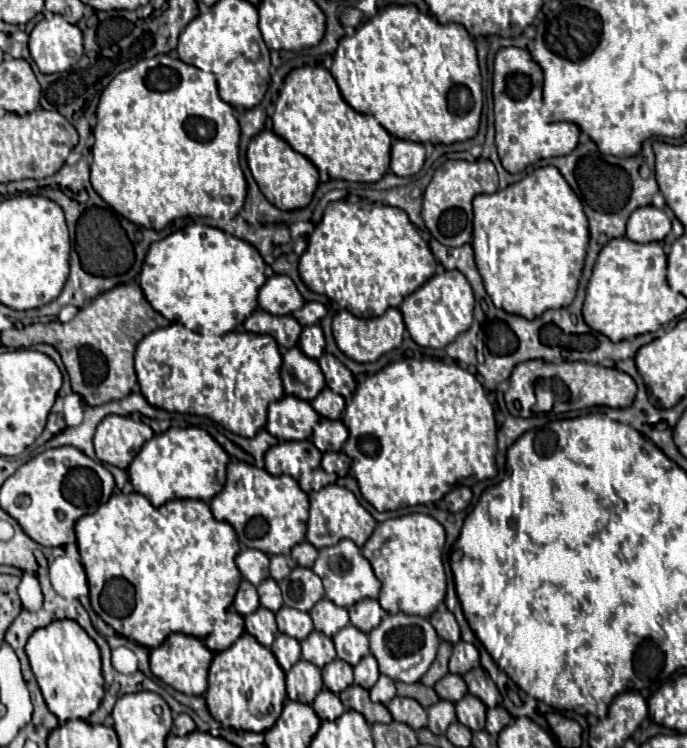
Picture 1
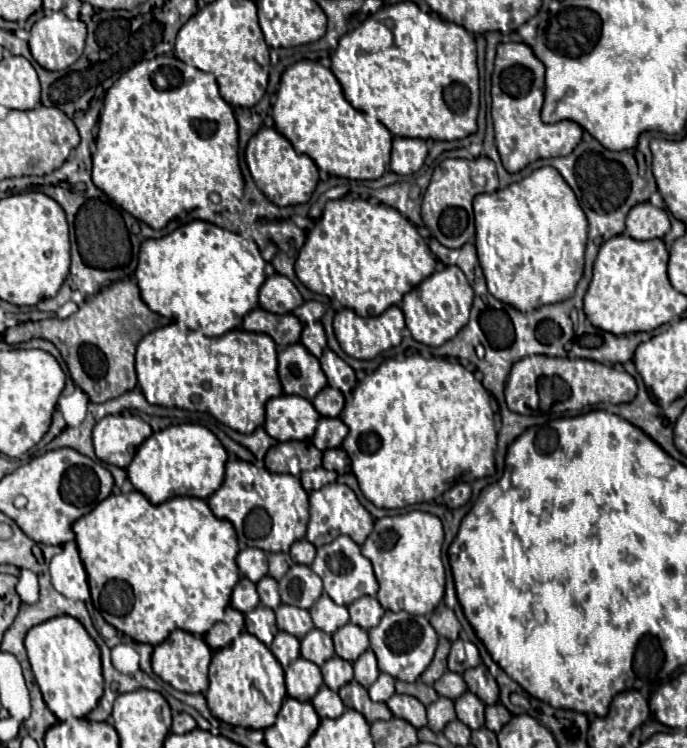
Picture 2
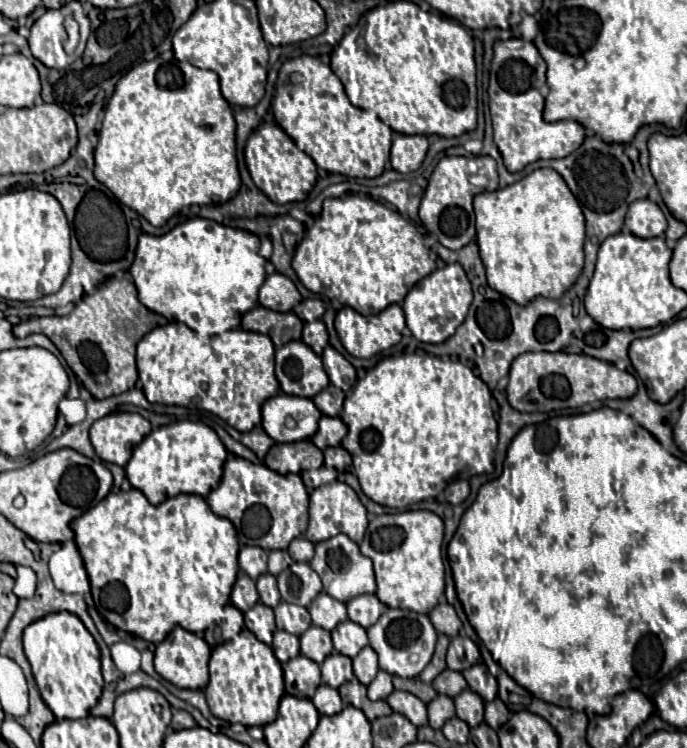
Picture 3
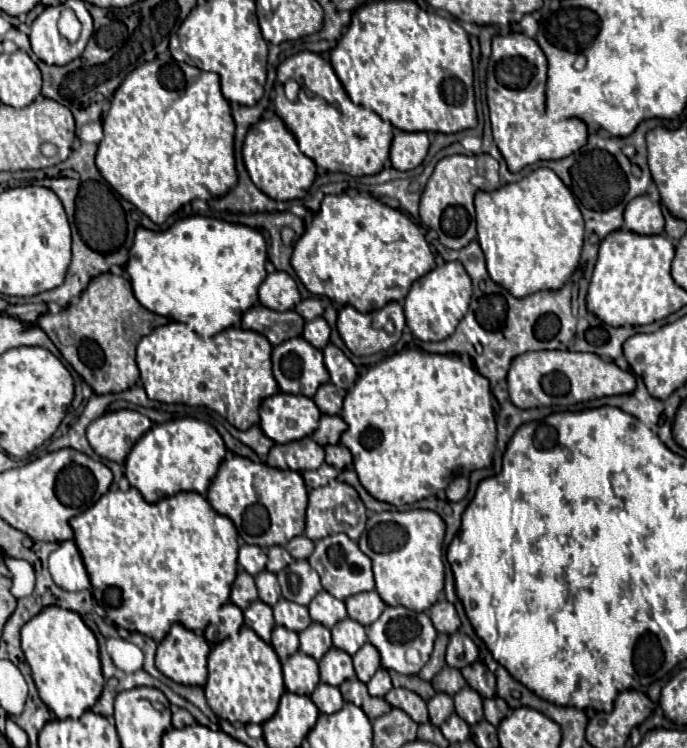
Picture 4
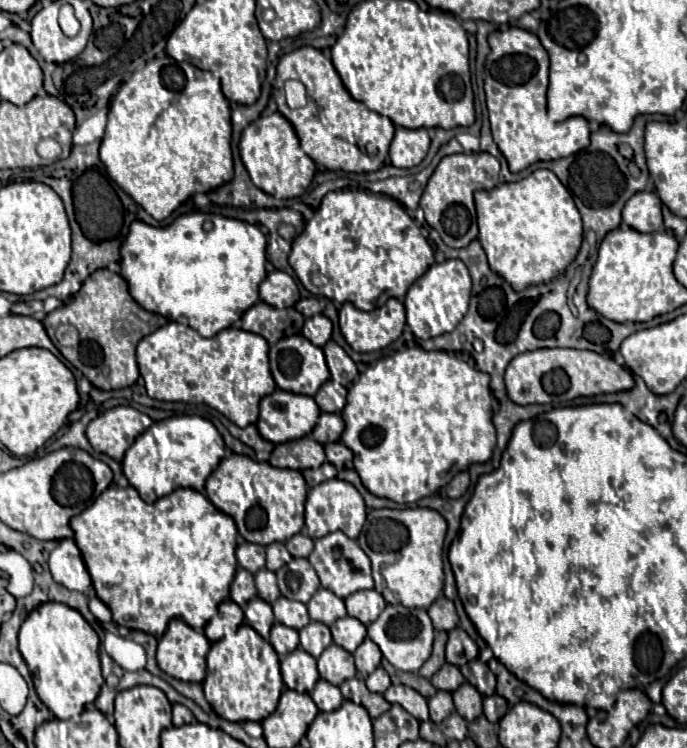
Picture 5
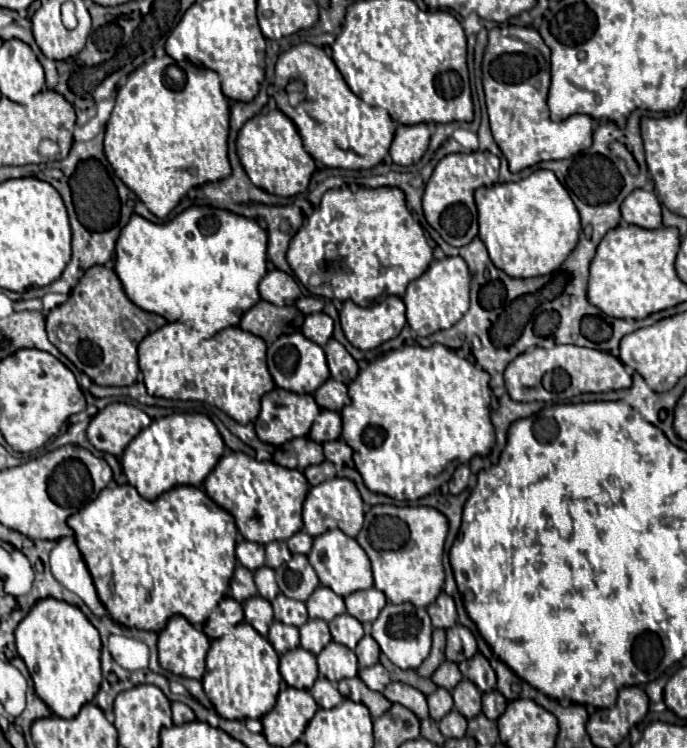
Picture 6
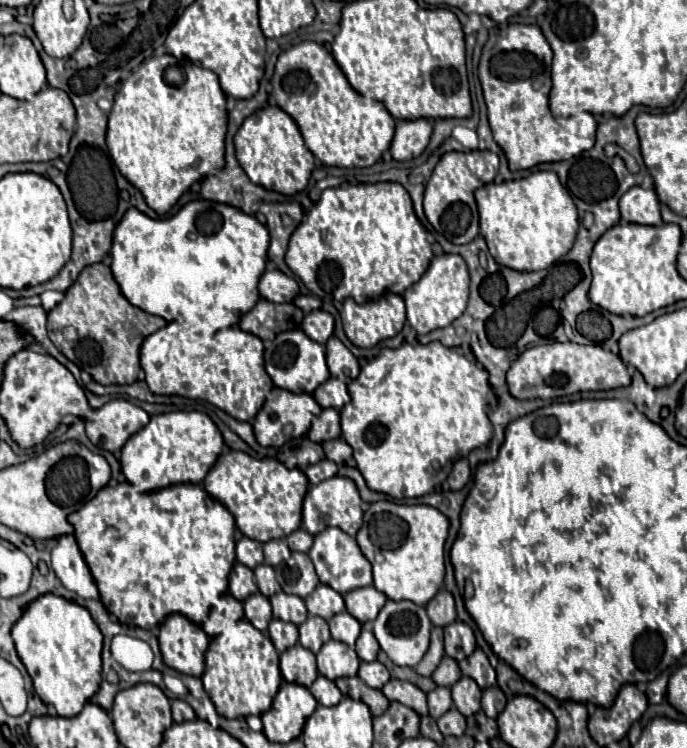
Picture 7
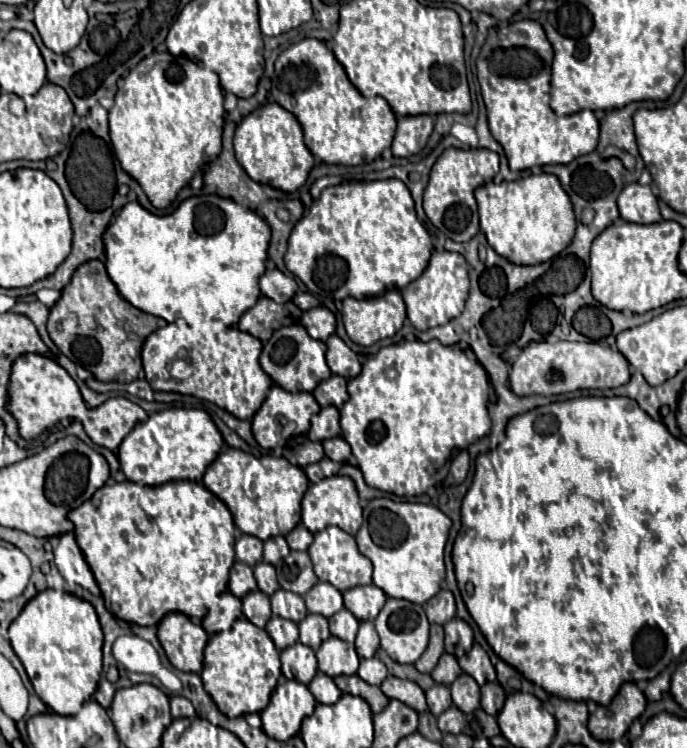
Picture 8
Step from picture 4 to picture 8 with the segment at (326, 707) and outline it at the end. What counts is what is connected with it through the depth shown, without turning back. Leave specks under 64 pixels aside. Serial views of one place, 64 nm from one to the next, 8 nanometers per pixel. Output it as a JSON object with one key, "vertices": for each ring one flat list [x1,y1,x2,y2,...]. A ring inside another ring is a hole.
{"vertices":[[316,672,312,684,308,684,310,692,316,696,318,702,322,704,334,704,340,698,340,690,334,684,334,680,330,676,324,676,324,672]]}

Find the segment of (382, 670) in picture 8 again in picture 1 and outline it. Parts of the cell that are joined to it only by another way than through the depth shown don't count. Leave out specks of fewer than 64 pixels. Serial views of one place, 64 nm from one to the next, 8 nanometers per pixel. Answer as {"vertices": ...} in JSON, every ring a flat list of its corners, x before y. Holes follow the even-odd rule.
{"vertices":[[380,674,380,680,376,682,376,686,370,688,370,698,374,702,380,702,380,704,388,704,392,698,396,696,396,686,394,686,394,680]]}

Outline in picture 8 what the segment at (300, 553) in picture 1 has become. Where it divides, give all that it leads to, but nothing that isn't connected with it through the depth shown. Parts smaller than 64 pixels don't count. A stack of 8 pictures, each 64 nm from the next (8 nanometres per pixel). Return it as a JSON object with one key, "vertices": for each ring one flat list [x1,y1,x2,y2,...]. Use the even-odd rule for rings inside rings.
{"vertices":[[298,524,290,534,286,534,286,542,292,550,308,550,308,546,312,544,312,532,308,532,304,524]]}

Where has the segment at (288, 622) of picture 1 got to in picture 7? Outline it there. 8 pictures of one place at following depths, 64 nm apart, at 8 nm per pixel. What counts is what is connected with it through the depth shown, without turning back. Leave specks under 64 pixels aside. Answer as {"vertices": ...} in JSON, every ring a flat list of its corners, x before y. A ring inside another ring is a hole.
{"vertices":[[276,592,276,596,270,598,272,610,274,610,274,618,280,618,284,622,292,622,292,624,302,624,308,616,304,600,300,596,292,596,286,592]]}

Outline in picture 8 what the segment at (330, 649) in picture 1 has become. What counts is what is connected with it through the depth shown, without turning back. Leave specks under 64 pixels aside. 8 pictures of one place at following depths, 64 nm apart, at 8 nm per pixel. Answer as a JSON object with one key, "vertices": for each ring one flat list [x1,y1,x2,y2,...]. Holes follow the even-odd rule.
{"vertices":[[308,614,300,624,300,642,310,646,312,650,318,650,318,646,330,638,330,630,328,630,328,620,320,614]]}

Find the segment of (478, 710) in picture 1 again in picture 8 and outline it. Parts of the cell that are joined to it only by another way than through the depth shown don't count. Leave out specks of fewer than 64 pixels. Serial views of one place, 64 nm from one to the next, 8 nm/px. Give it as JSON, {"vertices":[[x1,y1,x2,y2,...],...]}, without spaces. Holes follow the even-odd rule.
{"vertices":[[460,674,450,684,450,690,452,690,454,706,458,706,462,712,474,712,480,706,480,690,472,676]]}

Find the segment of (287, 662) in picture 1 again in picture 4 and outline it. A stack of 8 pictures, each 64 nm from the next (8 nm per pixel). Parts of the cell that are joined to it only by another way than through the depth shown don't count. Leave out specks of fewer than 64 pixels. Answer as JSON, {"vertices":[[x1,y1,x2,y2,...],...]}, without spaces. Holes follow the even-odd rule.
{"vertices":[[276,626,272,630,272,646,280,656,280,660,286,660,290,654,298,650,298,634,284,626]]}

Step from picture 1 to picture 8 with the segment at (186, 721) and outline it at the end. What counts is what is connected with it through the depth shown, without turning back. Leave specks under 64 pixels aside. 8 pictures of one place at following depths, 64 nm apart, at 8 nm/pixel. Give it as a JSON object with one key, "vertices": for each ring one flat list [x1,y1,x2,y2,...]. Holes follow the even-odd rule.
{"vertices":[[170,696,170,708,174,718,196,718,196,710,192,702,184,696]]}

